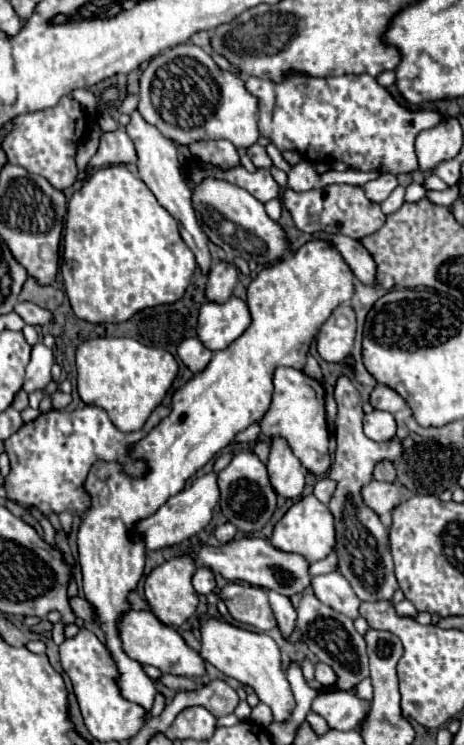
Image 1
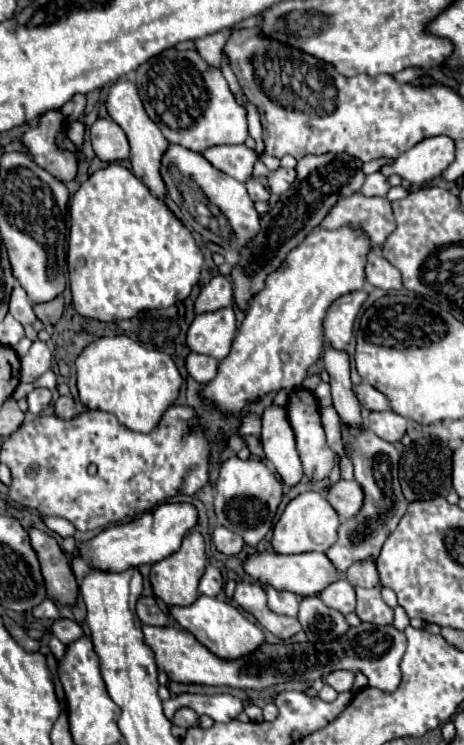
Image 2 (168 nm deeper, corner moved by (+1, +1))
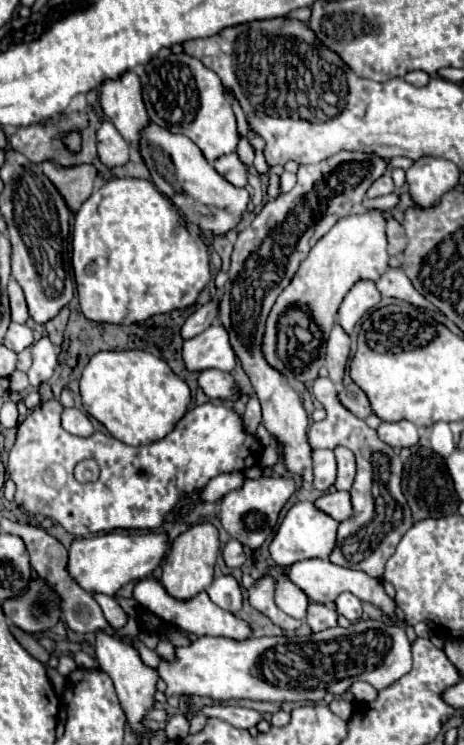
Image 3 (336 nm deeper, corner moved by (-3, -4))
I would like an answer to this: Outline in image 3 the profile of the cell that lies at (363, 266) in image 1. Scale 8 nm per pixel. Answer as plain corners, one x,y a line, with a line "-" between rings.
388,269
378,281
376,281
380,293
384,297
396,297
400,301
406,301
410,305
416,305
416,307
428,307
428,309
434,309
438,311
432,303
428,303
428,299
424,299
412,285
412,281
404,275
402,269

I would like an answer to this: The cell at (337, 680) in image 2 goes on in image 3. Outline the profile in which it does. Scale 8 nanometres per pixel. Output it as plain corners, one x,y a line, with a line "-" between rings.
356,681
356,683
352,685
350,693
354,695
354,699
356,699
356,701
366,701
366,703
374,701
374,699
376,699
376,695
378,695
378,691
376,691
370,683
362,683
362,681

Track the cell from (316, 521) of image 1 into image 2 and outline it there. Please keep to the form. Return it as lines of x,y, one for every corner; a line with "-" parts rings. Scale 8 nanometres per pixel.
304,492
290,500
280,520
274,526
272,548
278,554
302,554
302,552
326,552
338,538
338,514
320,492

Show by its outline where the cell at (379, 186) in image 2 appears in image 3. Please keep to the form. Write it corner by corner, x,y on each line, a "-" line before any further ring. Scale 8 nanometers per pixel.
386,171
380,179
376,179
376,181
370,185
366,197
380,197
380,195
388,195
388,193
392,193
392,191
394,191
394,183
392,183
390,173

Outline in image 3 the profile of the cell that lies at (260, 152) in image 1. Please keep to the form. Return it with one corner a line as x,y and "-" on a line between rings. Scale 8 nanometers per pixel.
230,153
230,155
224,155
224,157
216,159
214,169
234,187
246,187
248,169
244,167
244,163
238,159
236,153

